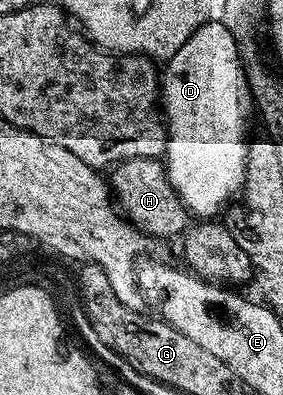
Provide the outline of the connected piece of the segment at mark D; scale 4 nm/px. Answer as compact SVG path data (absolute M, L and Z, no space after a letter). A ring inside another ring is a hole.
M210 21L201 27L197 27L197 31L193 31L193 35L189 35L189 39L185 39L185 43L181 43L179 50L173 56L166 58L164 65L167 66L162 66L161 69L161 113L167 126L167 152L165 154L167 178L172 187L175 188L175 194L183 200L183 205L188 214L195 216L196 213L196 218L199 219L218 218L240 196L245 179L245 167L247 166L247 146L249 144L247 128L251 125L251 113L253 117L251 86L248 85L247 75L243 72L239 44L233 39L233 35L222 21Z

